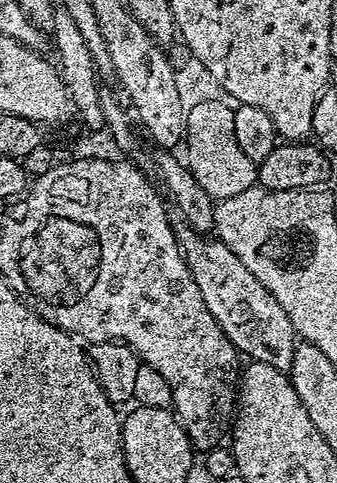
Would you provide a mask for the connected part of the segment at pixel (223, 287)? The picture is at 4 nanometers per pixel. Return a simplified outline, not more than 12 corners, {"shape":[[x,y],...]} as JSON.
{"shape":[[179,219],[206,311],[248,361],[288,370],[286,311],[226,241]]}

